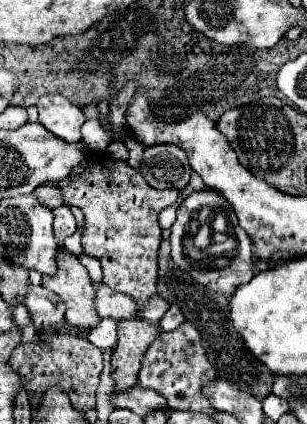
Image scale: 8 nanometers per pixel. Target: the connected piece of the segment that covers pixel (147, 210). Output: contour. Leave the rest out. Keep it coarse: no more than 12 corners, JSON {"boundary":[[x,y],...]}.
{"boundary":[[89,152],[59,182],[103,284],[157,294],[159,212],[179,190]]}

